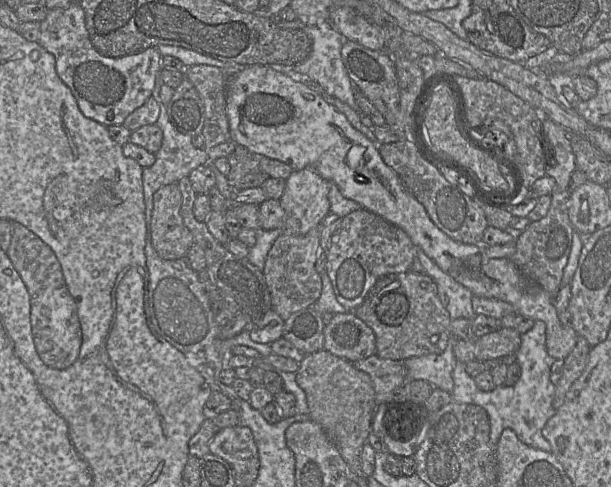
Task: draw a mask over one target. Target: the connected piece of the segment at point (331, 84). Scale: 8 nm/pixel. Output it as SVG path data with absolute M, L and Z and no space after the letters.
M279 17L270 18L279 28L283 29L298 29L305 32L312 40L312 50L309 56L302 62L293 66L285 66L281 64L272 64L274 70L283 74L294 71L296 73L307 76L310 81L321 86L328 95L339 99L341 102L347 104L353 109L358 109L354 100L353 83L346 71L344 63L341 58L341 49L346 41L345 37L339 32L335 31L328 21L320 24L309 26L301 22L299 19L293 21L281 21Z

